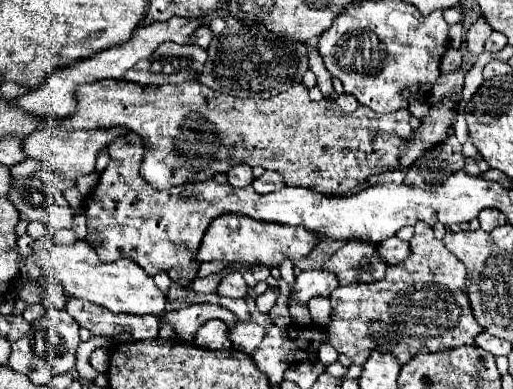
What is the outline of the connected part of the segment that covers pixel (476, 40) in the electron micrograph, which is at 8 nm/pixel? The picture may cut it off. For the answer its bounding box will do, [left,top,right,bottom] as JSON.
[467,17,493,55]

